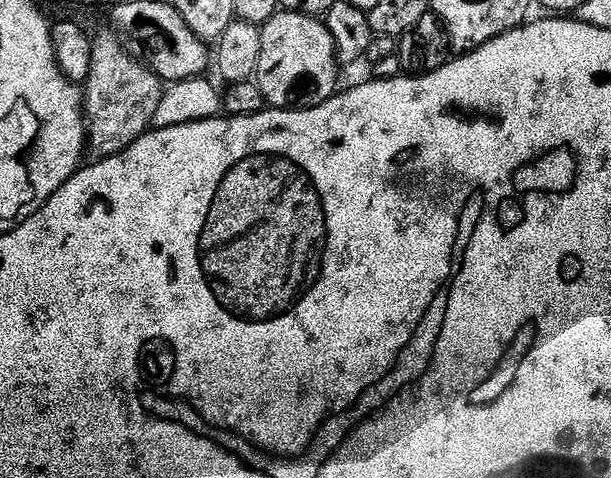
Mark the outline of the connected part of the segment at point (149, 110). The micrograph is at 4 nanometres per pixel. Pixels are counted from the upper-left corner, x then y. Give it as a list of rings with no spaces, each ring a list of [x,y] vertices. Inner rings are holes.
[[[106,29],[102,35],[94,34],[92,36],[93,48],[91,49],[91,73],[87,77],[87,81],[83,85],[83,110],[87,120],[87,147],[90,152],[94,151],[94,156],[101,159],[110,159],[112,155],[118,155],[120,151],[126,151],[133,140],[144,135],[146,131],[153,127],[153,118],[155,117],[155,109],[159,109],[159,101],[161,100],[161,92],[163,90],[163,81],[153,71],[149,70],[144,62],[141,63],[133,55],[128,55],[125,52],[126,44],[112,30]]]

